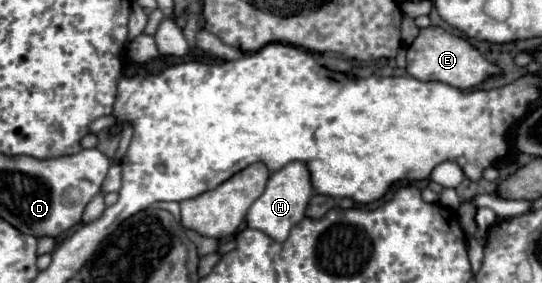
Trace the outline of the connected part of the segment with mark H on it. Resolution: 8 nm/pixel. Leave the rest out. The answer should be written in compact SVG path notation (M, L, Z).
M302 161L288 163L286 167L282 167L280 171L270 175L264 193L252 203L246 223L248 223L248 227L270 235L274 241L282 241L290 235L290 229L304 219L304 211L306 211L306 205L308 205L312 193L314 193L314 189L310 183L310 171L308 171L306 163L302 163Z

